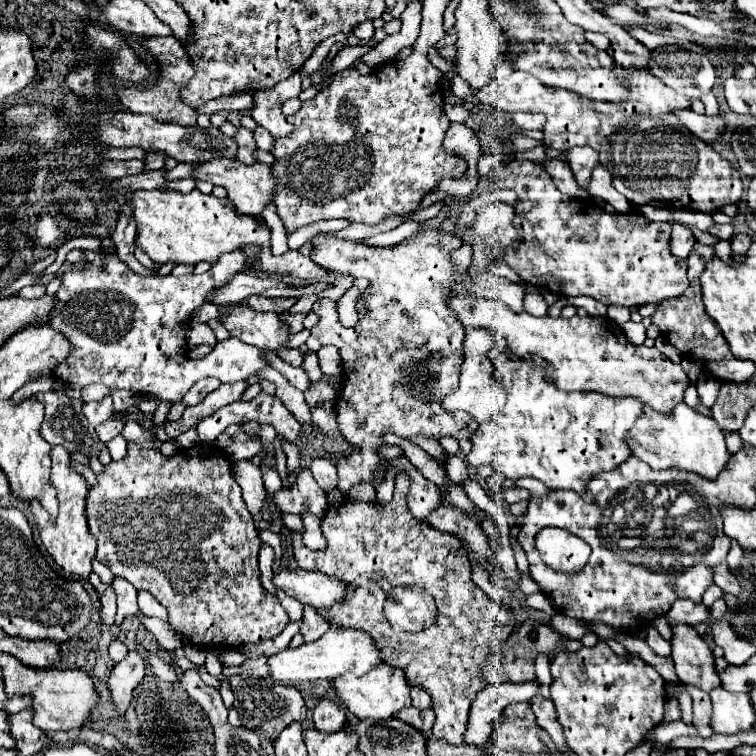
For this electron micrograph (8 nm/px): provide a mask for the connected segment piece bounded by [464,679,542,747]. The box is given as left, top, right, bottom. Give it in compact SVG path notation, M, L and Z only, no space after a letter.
M524 681L524 683L498 683L484 687L482 693L476 695L472 707L470 707L470 721L466 729L466 743L482 747L488 739L492 729L492 723L498 719L502 709L516 701L530 701L540 693L540 681Z

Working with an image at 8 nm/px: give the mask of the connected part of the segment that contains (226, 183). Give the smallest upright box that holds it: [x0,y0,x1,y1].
[196,159,274,215]

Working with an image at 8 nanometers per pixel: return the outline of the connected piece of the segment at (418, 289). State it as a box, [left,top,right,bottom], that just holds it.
[306,229,464,521]

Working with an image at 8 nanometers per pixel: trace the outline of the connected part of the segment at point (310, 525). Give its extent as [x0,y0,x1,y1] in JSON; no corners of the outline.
[302,513,322,549]

